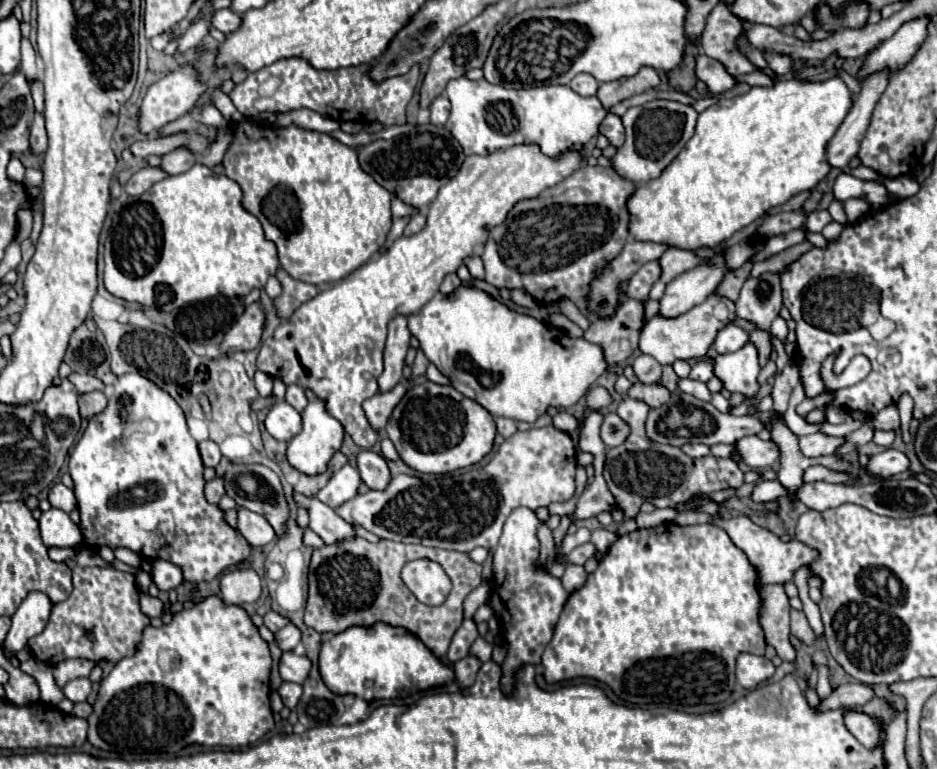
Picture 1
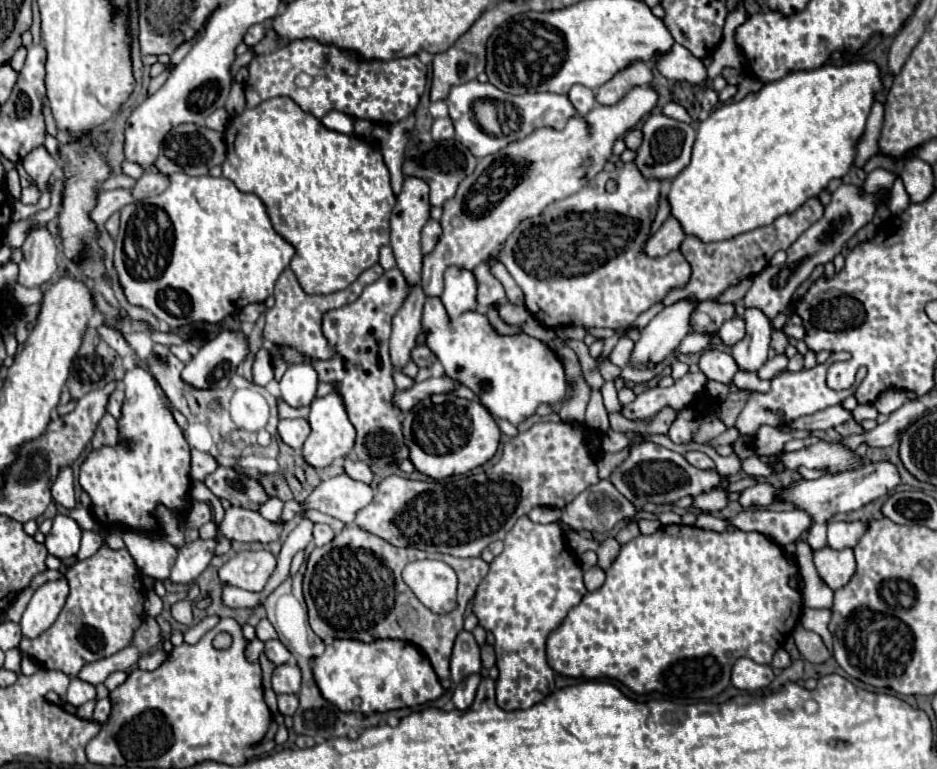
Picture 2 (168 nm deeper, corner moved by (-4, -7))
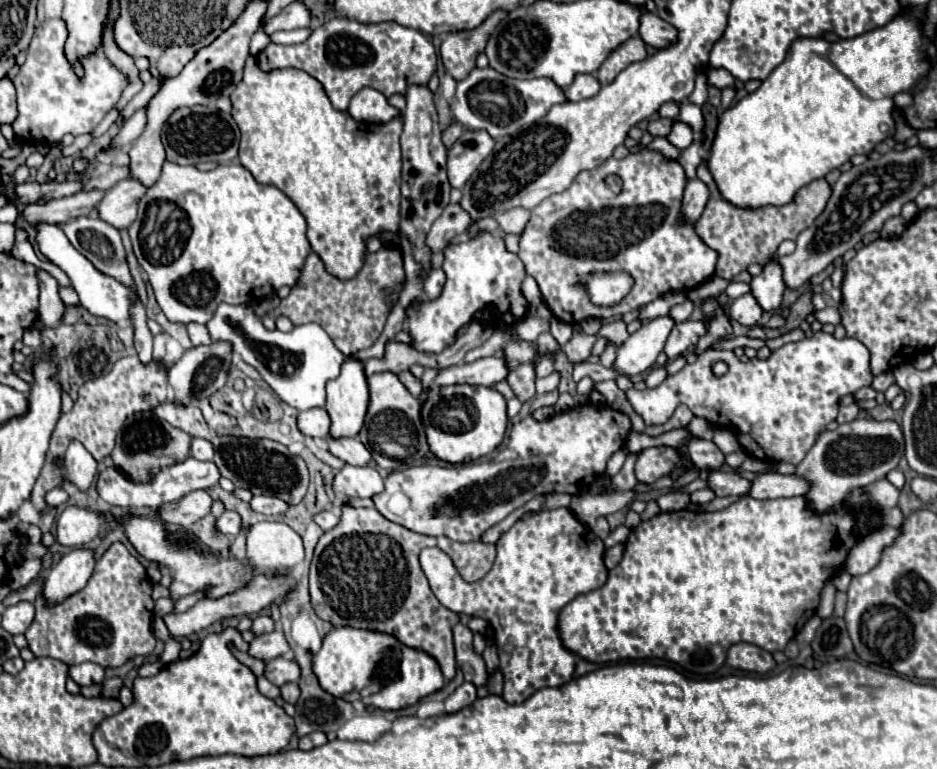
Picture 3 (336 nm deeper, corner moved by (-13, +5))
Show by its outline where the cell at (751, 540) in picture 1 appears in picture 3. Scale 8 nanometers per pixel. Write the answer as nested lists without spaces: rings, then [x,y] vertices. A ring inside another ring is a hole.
[[[883,527],[869,533],[851,549],[845,561],[845,571],[849,575],[869,573],[869,569],[873,569],[881,559],[881,549],[885,549],[885,545],[893,545],[893,541],[897,539],[897,533],[901,533],[901,529],[897,527]]]

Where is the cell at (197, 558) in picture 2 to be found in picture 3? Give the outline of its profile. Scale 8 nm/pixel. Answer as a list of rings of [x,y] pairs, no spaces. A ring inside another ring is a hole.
[[[225,511],[219,521],[217,521],[217,529],[225,535],[237,535],[241,531],[241,517],[235,511]]]

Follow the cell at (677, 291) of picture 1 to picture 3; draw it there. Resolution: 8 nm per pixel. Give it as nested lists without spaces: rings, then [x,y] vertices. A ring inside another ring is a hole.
[[[667,315],[641,325],[639,331],[631,333],[629,339],[617,347],[613,369],[627,377],[647,371],[655,363],[657,355],[663,351],[673,325],[675,323]]]

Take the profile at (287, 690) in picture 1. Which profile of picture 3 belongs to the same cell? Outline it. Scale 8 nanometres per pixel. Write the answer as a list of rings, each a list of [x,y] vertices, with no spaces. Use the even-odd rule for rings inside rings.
[[[285,683],[281,687],[281,697],[283,697],[283,701],[295,705],[297,699],[299,699],[299,685],[297,683]]]

